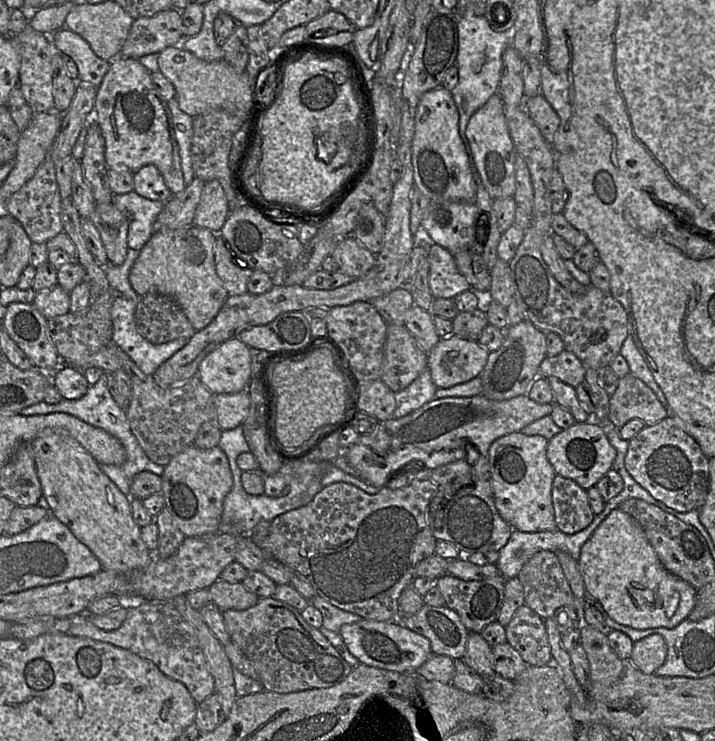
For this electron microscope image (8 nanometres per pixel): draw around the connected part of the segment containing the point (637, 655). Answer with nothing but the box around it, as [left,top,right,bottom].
[630,634,667,674]

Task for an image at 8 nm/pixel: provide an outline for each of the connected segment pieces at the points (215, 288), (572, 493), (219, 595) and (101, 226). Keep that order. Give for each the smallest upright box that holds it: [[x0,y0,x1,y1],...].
[[129,224,229,331],[552,475,595,534],[208,579,259,612],[89,202,129,265]]

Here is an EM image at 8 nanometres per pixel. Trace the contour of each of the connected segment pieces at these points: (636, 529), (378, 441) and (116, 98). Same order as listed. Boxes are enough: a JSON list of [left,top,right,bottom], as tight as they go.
[[578,508,695,630],[342,395,554,488],[92,58,185,195]]

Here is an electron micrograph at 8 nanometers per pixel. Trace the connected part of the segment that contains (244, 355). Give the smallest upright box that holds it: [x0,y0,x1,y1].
[197,337,251,395]

